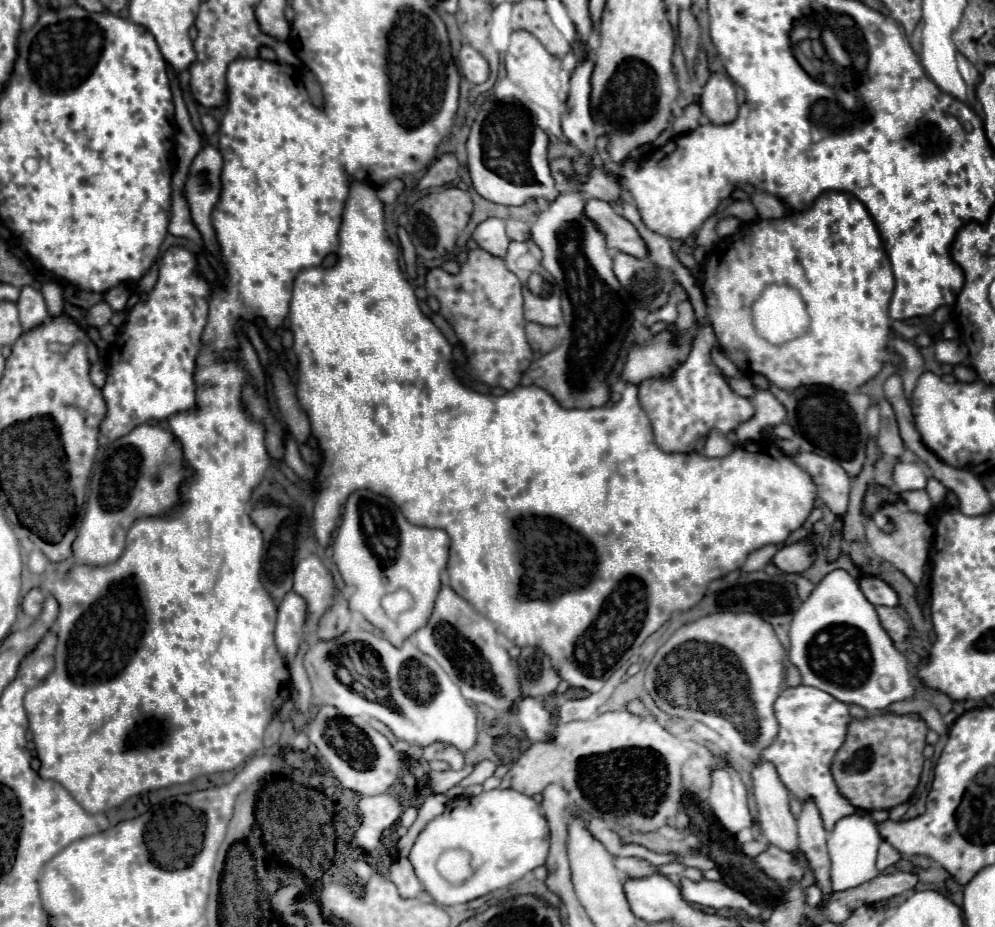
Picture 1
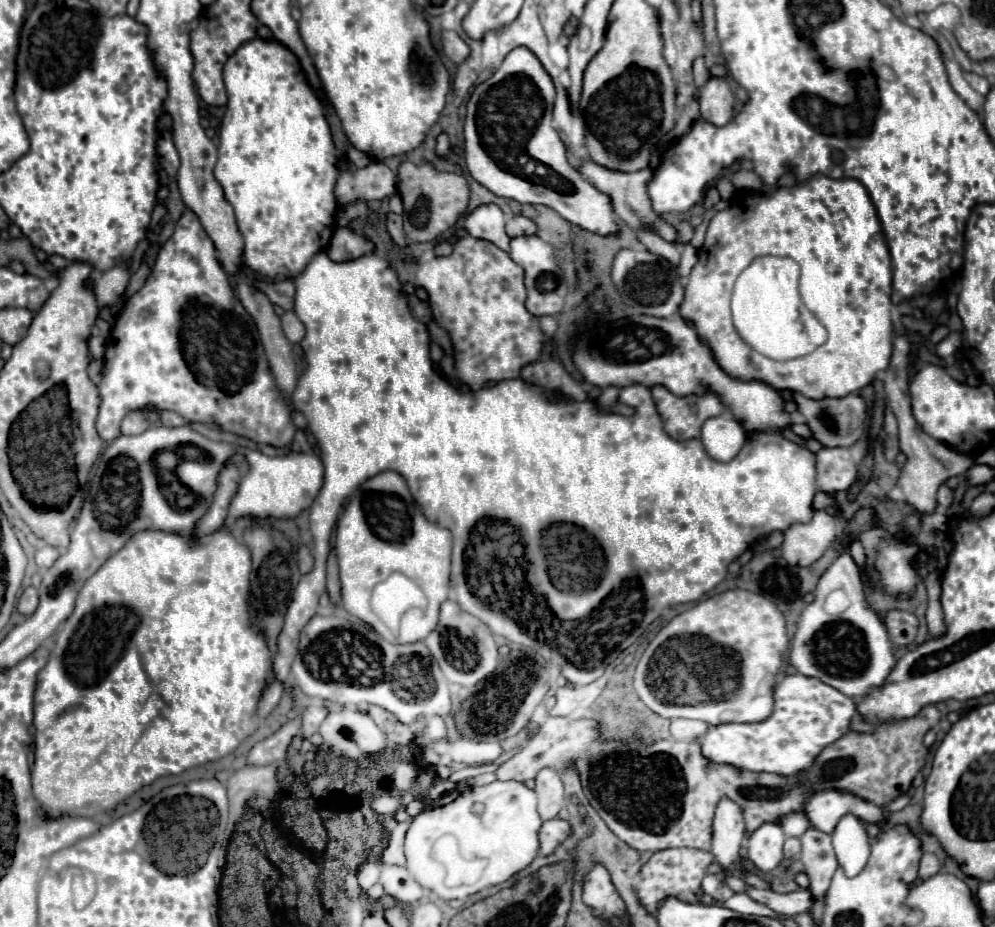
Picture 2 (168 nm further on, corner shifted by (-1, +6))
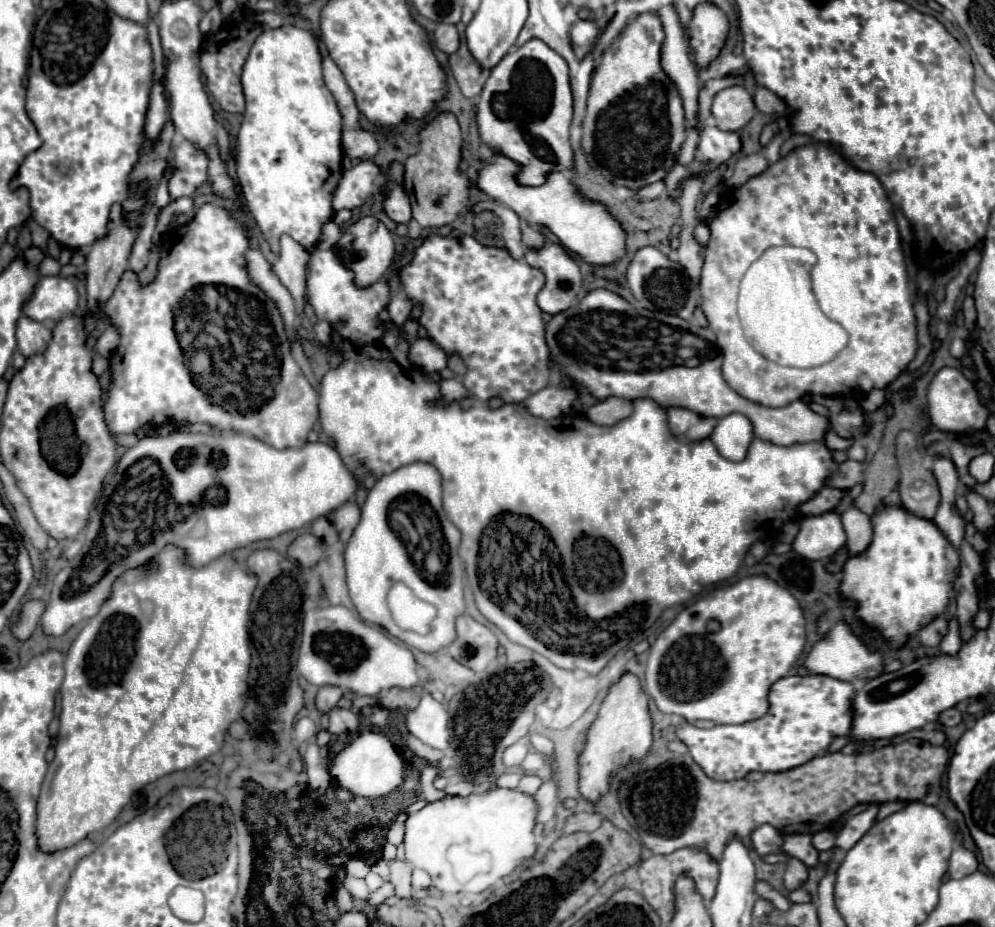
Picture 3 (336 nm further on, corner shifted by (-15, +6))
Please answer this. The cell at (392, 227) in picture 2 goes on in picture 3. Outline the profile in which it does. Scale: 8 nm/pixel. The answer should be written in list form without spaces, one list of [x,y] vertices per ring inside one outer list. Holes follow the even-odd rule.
[[[395,184],[387,192],[387,196],[383,200],[383,210],[397,224],[407,224],[411,220],[411,202],[409,202],[409,198],[401,186]]]

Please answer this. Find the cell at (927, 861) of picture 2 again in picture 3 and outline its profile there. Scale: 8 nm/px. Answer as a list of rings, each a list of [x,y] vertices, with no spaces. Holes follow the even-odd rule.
[[[959,846],[953,850],[951,860],[949,860],[949,876],[951,878],[965,878],[965,876],[973,874],[977,870],[977,866],[979,866],[977,856],[971,850]]]

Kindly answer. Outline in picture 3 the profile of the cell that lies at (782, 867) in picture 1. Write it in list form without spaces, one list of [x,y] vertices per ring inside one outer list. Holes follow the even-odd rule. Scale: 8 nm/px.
[[[759,826],[751,832],[751,846],[761,856],[771,854],[771,852],[779,852],[781,844],[783,844],[783,836],[773,826]]]

